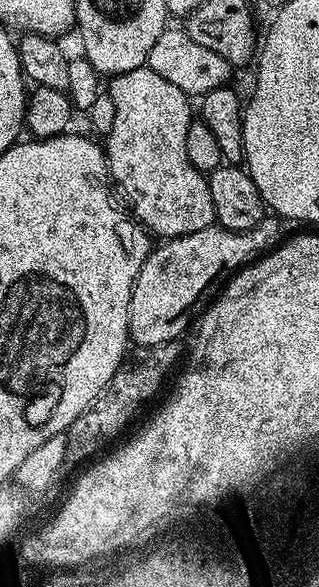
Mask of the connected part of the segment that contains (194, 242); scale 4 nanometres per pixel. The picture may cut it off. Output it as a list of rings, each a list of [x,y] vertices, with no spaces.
[[[265,216],[250,230],[228,230],[214,223],[202,231],[190,235],[173,237],[153,248],[144,260],[142,271],[136,280],[136,286],[130,299],[128,332],[137,346],[160,345],[167,341],[183,338],[183,333],[197,320],[198,314],[213,300],[214,294],[227,282],[233,272],[243,269],[257,255],[271,250],[277,244],[281,222],[275,216]]]

